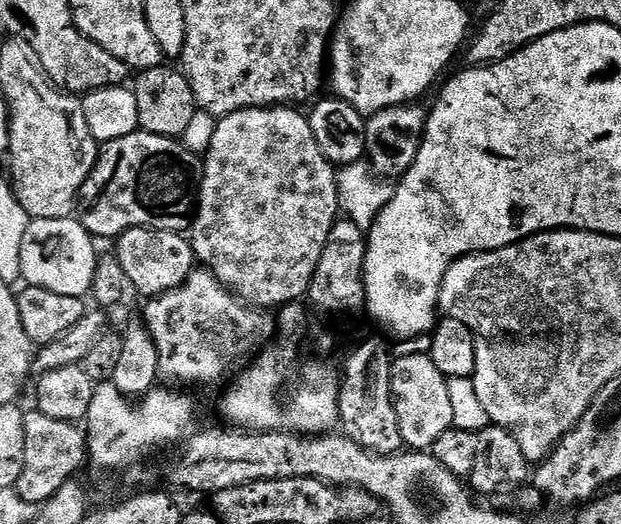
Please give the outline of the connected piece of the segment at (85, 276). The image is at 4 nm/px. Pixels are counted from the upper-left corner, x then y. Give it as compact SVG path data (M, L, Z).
M68 218L66 220L31 220L28 230L25 231L25 238L21 241L21 258L20 258L20 274L22 279L26 281L32 288L44 288L45 290L53 290L53 294L69 294L70 296L86 297L92 291L94 286L95 269L98 267L101 256L95 253L96 241L90 232L85 230L85 226L79 223L78 219Z

